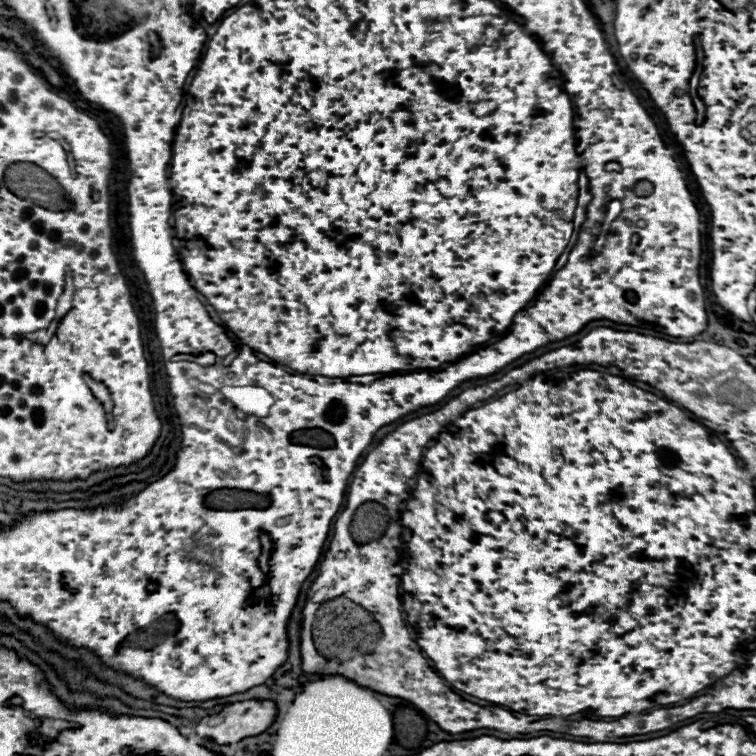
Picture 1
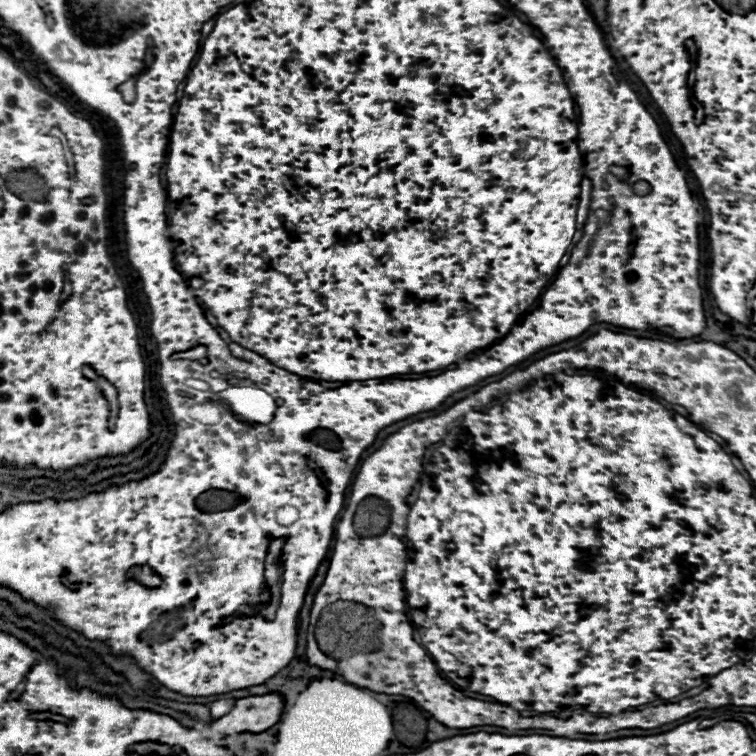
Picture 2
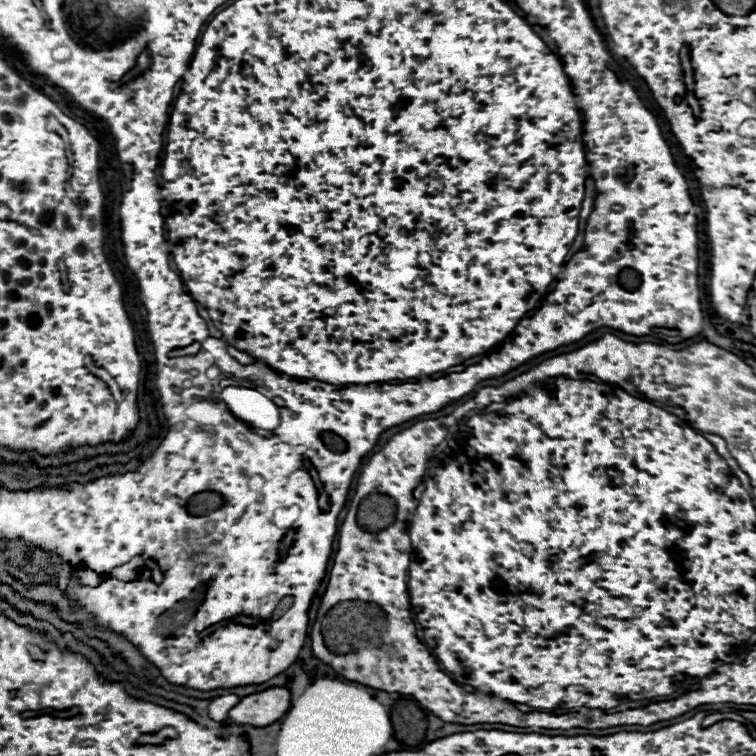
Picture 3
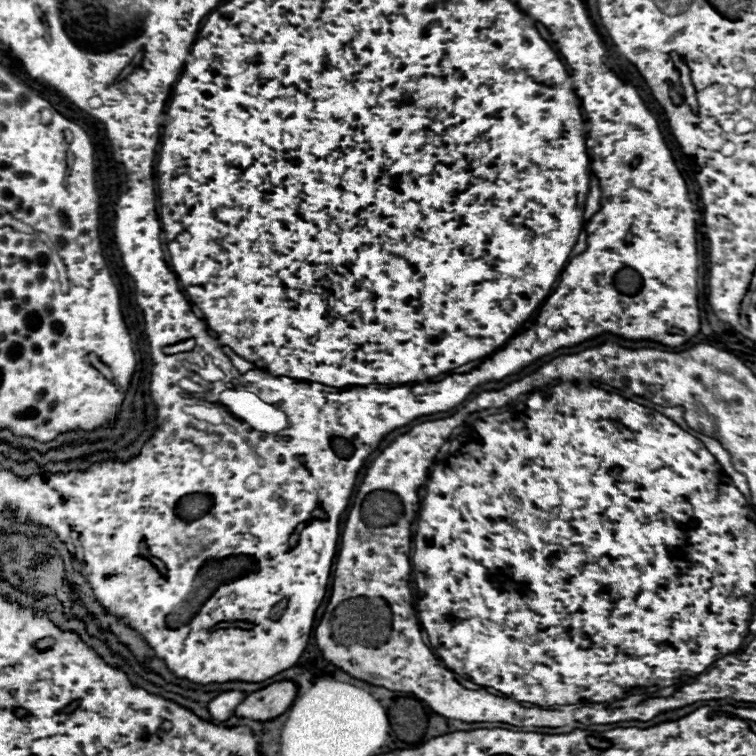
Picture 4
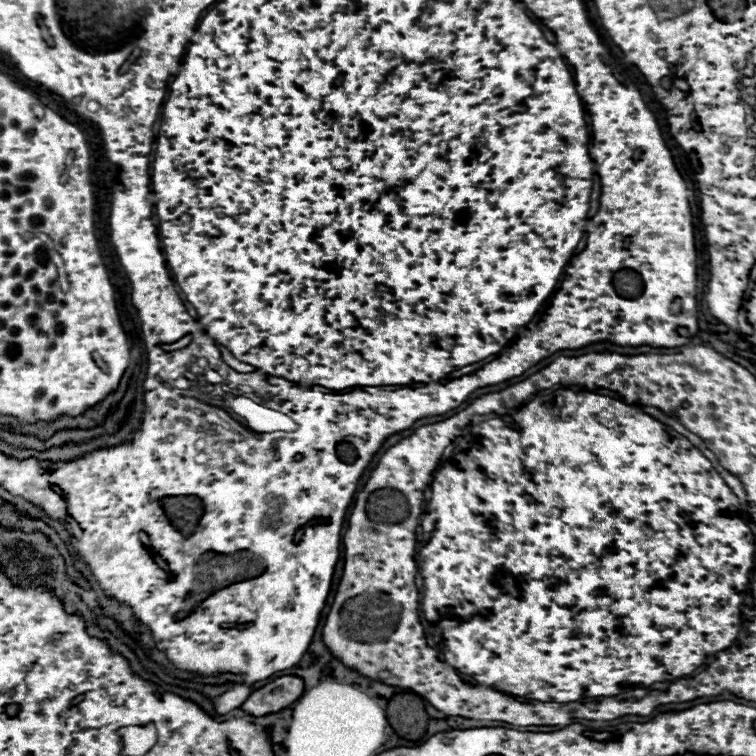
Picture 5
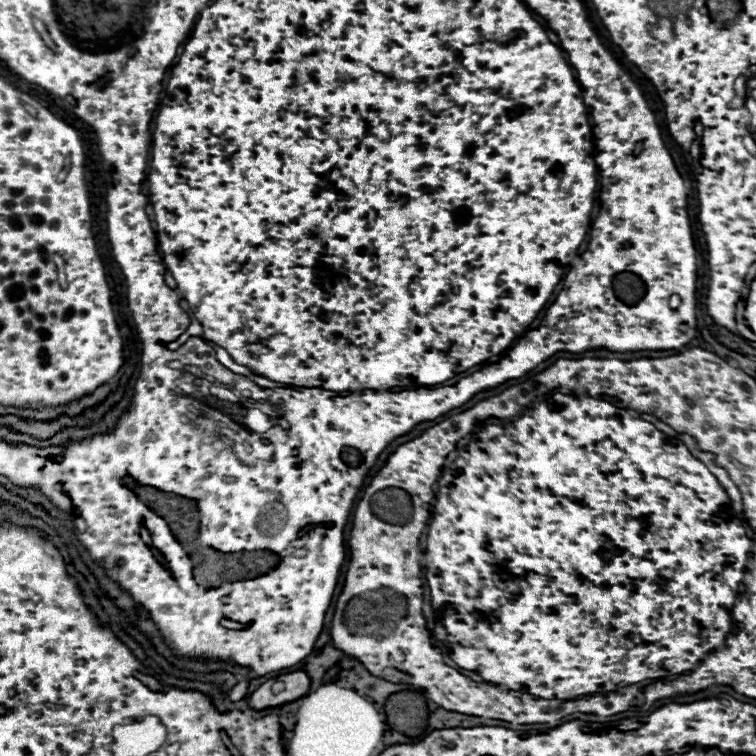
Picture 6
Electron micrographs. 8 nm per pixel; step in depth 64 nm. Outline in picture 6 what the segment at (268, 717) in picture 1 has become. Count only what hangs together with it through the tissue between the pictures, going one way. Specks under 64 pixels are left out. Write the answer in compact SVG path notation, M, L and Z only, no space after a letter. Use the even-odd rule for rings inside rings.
M296 670L290 674L280 674L264 682L258 690L252 692L248 704L254 710L264 710L264 706L278 706L284 702L292 702L308 694L310 678L306 672Z

